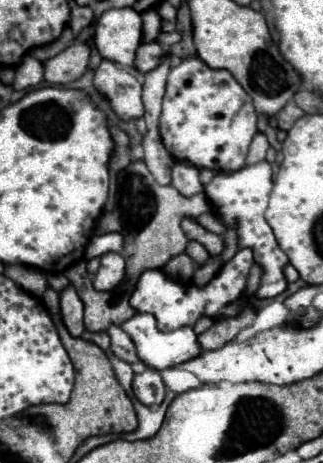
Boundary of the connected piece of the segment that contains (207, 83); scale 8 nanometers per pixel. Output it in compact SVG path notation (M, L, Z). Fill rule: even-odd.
M187 58L181 60L175 68L171 68L167 76L167 92L163 96L159 132L171 156L187 160L197 168L209 168L215 172L219 170L233 172L245 164L249 144L257 134L257 112L253 108L251 96L239 86L239 82L227 70L213 70L205 66L205 62L199 58Z

